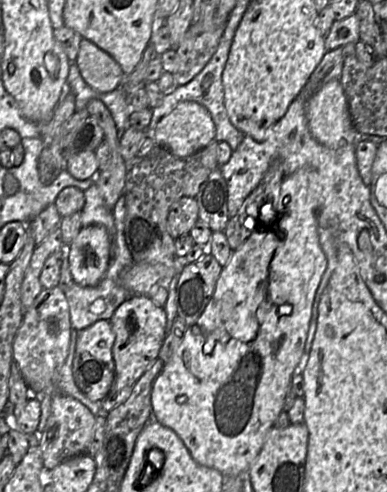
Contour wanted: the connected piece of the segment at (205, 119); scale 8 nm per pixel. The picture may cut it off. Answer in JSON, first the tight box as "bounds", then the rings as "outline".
{"bounds":[155,101,216,158],"outline":[[[195,101],[180,102],[155,127],[156,145],[178,158],[186,158],[215,139],[216,128],[208,110]]]}

